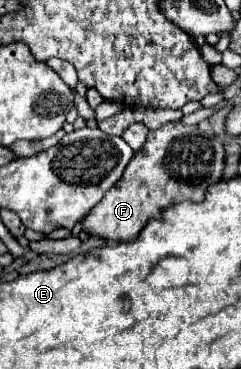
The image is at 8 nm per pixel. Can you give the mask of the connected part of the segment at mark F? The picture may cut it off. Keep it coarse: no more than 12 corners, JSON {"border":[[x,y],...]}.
{"border":[[173,121],[149,131],[81,221],[113,243],[223,175],[221,141]]}

